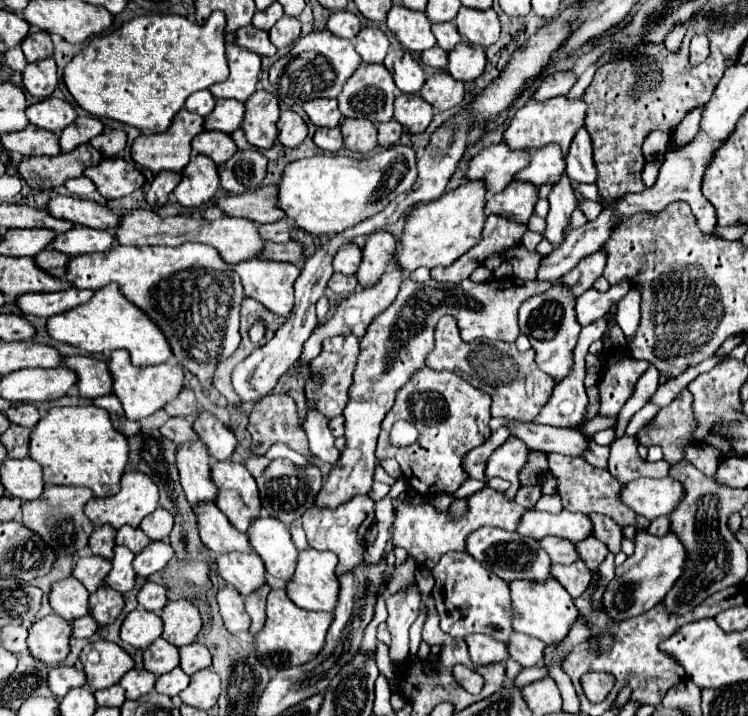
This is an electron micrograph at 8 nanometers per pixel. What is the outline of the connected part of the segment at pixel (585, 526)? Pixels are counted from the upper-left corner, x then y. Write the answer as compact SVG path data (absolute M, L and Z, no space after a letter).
M529 510L521 518L517 532L521 536L535 540L543 540L545 536L559 536L577 544L593 534L593 522L589 520L589 514L583 512L561 510L559 514L549 514L549 512Z

